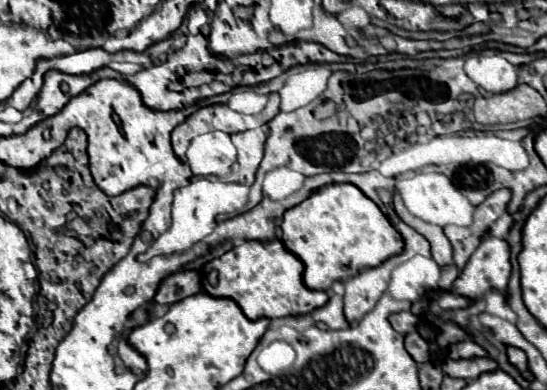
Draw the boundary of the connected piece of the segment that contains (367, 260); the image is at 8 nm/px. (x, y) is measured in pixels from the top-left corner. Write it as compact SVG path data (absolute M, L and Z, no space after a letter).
M324 185L308 199L284 213L282 243L302 265L308 289L328 291L334 281L354 277L366 267L378 267L404 247L400 233L390 225L374 201L354 185Z

